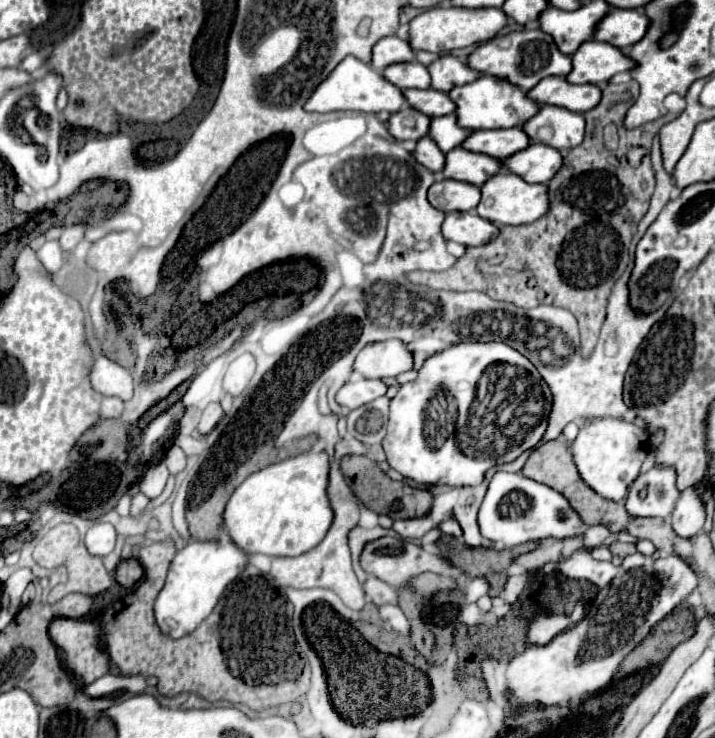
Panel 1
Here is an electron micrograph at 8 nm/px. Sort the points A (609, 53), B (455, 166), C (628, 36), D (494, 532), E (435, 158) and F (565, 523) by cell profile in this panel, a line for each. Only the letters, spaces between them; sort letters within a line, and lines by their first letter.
A
B
C
D F
E

